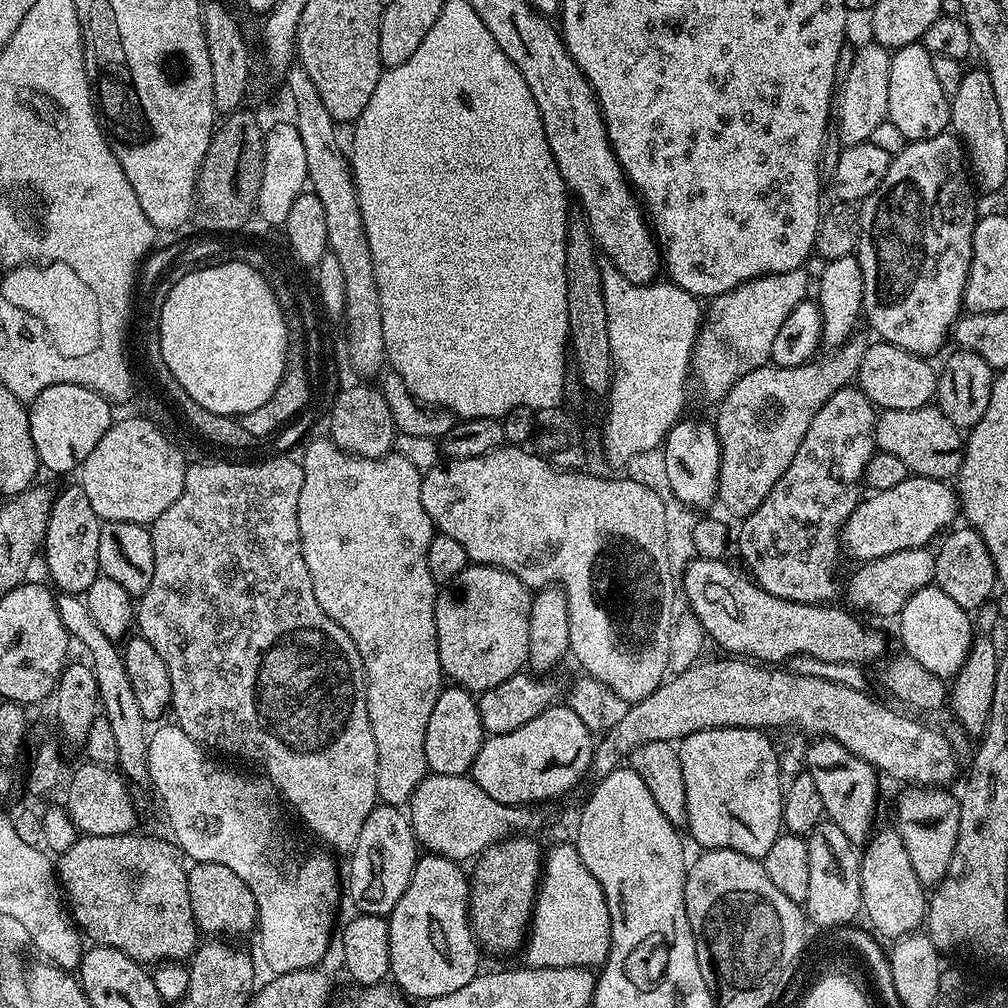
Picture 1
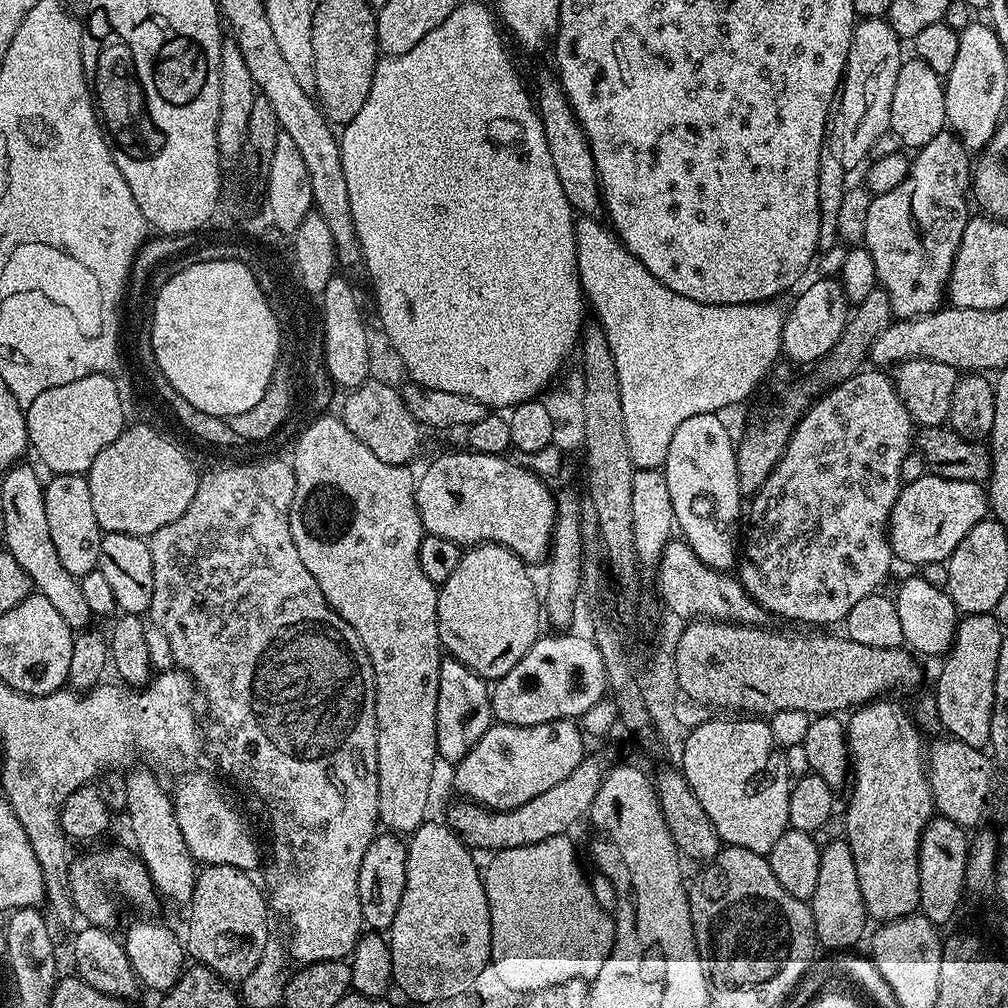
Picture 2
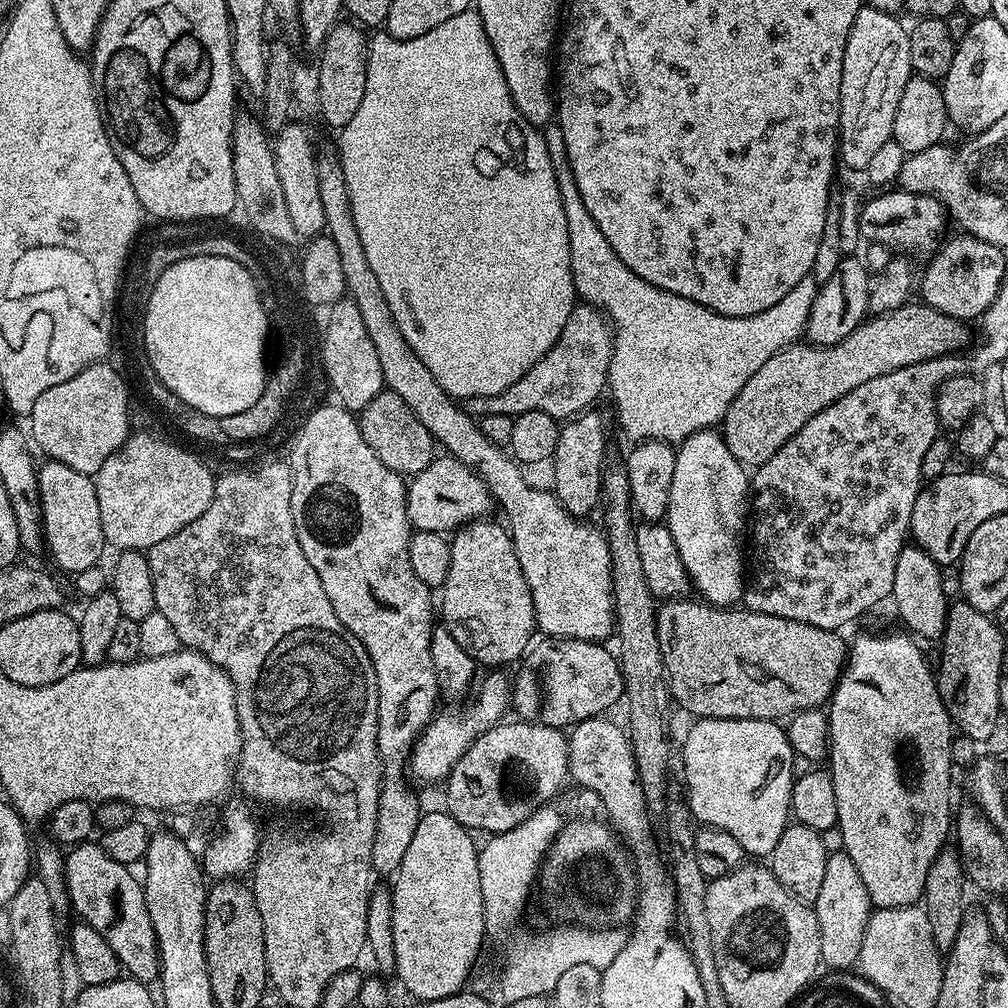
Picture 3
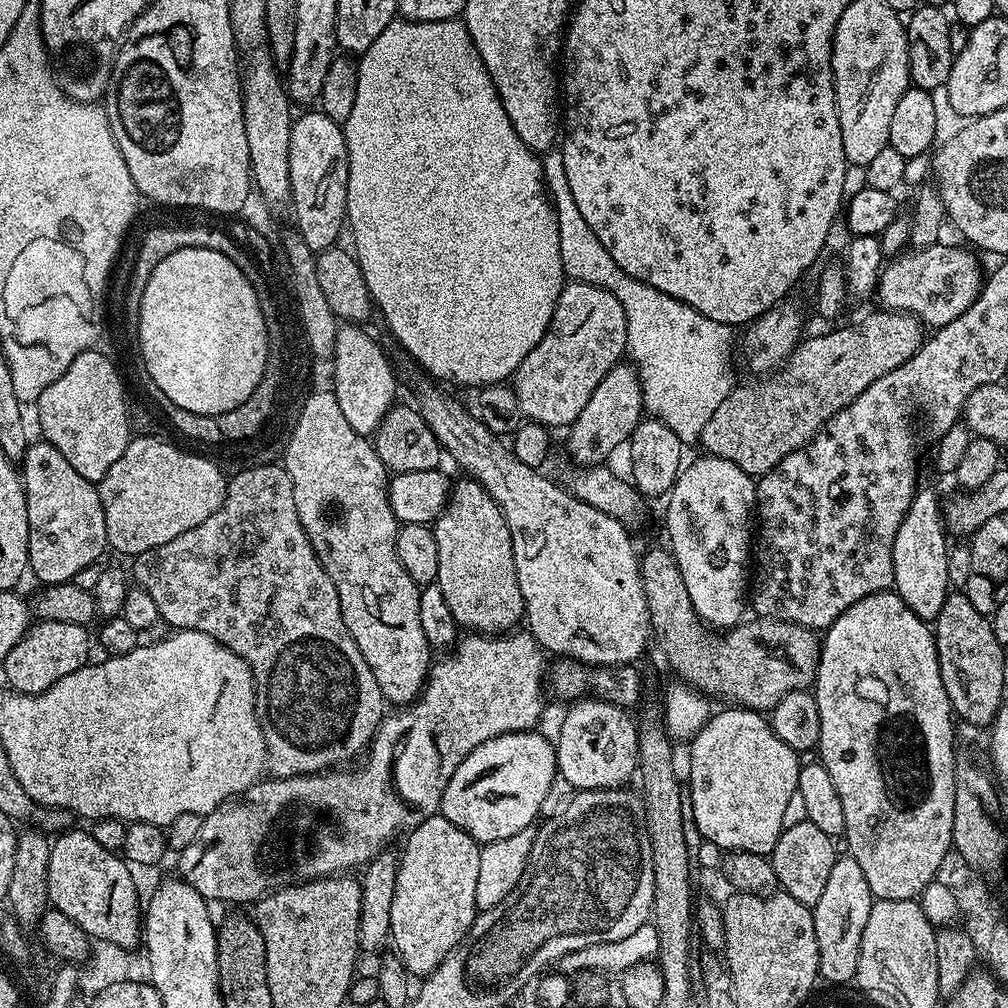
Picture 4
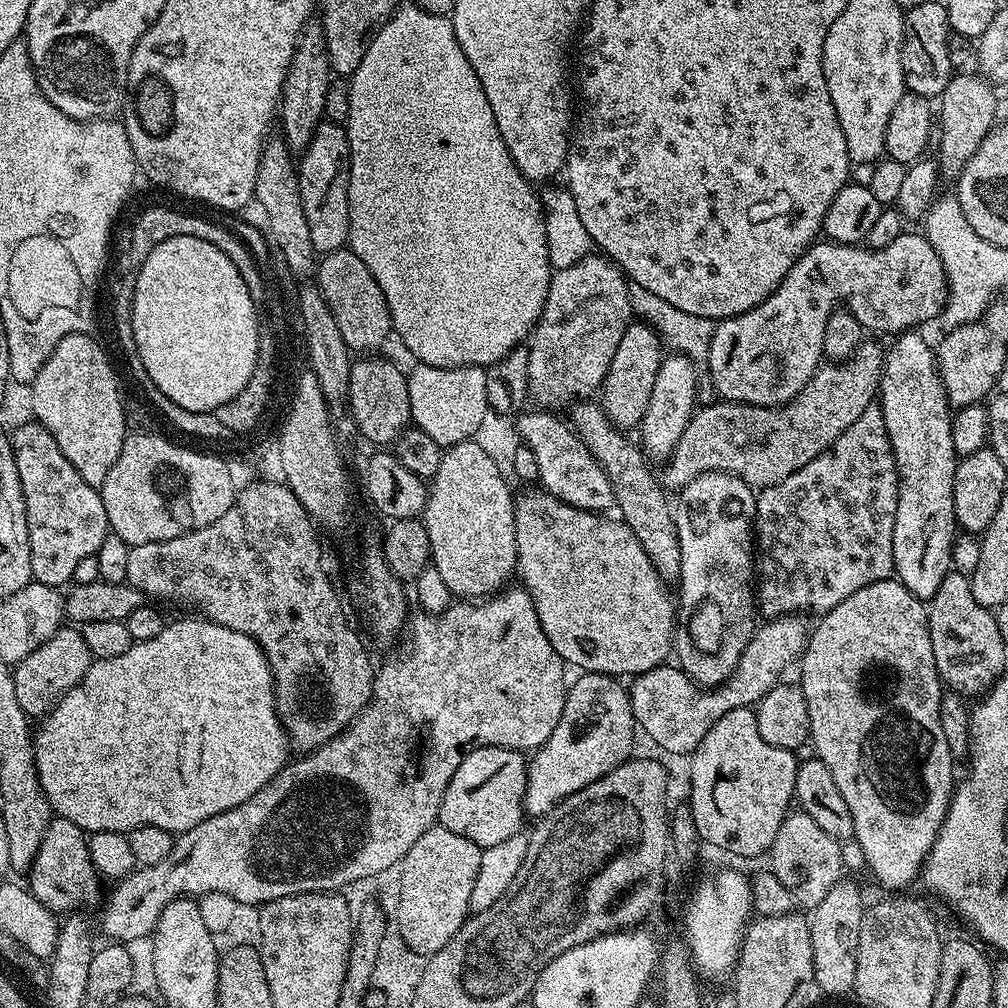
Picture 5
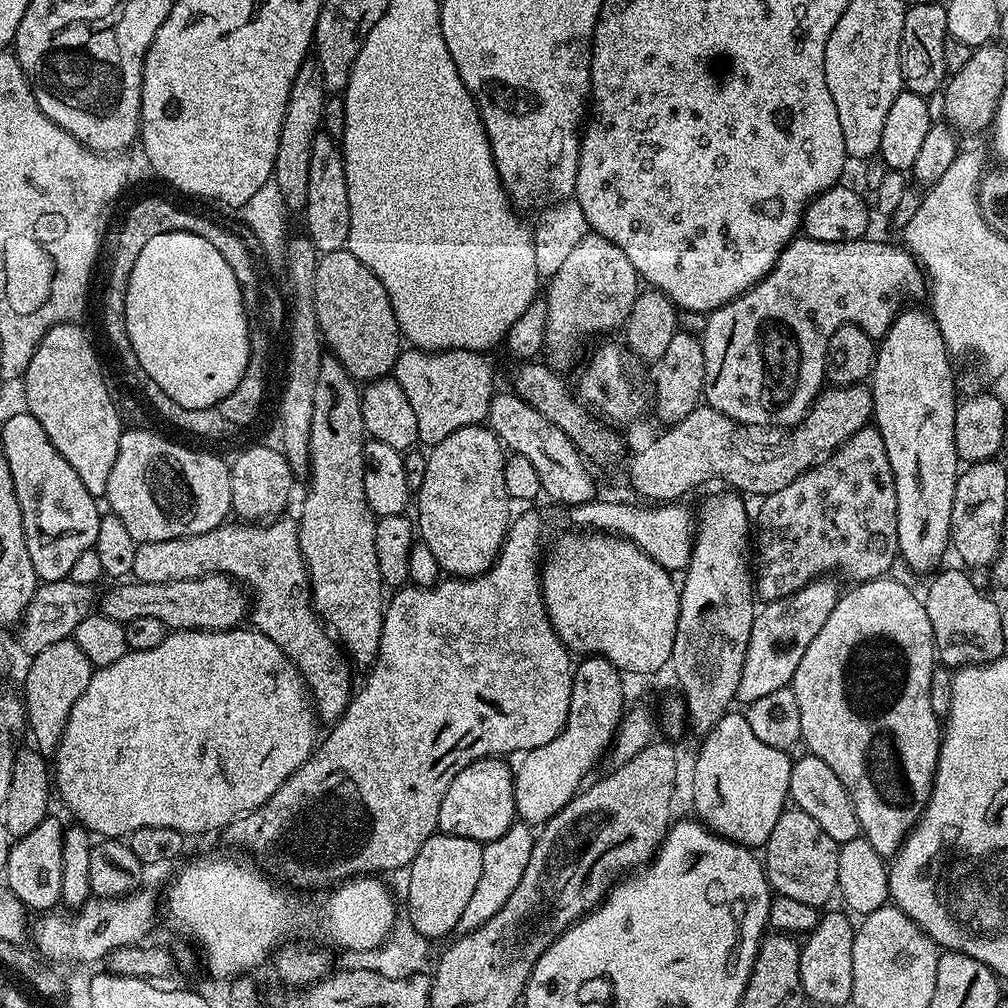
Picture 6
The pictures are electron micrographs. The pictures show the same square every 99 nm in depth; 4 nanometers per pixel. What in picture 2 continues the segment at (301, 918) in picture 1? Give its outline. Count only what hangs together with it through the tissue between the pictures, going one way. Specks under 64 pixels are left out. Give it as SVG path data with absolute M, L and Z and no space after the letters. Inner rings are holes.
M186 773L177 782L176 792L174 788L172 805L176 807L178 830L182 830L182 838L186 838L186 846L193 860L204 866L234 866L247 873L251 873L252 868L261 867L259 846L248 844L247 818L240 813L239 806L228 797L227 790L210 773Z

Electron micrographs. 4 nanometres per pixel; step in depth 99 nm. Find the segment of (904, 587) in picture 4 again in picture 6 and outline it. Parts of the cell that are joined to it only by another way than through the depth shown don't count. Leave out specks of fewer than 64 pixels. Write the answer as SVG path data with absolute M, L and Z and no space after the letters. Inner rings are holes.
M904 310L893 320L888 332L874 352L870 373L874 427L879 430L896 476L896 513L898 514L898 556L916 572L931 573L936 563L950 548L950 518L954 506L956 478L962 461L954 446L954 418L958 407L956 384L952 381L952 364L948 361L949 345L945 344L936 321L927 311Z

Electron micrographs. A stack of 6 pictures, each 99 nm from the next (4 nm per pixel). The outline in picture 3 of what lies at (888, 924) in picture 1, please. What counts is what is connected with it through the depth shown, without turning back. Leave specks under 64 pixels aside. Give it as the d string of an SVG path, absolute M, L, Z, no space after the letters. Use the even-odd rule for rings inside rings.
M907 631L880 632L877 636L860 636L851 641L846 652L846 663L840 674L840 681L832 692L832 699L826 705L828 713L828 746L827 763L832 763L830 775L834 782L834 795L838 801L838 833L843 851L858 866L858 875L862 877L862 886L866 886L866 894L872 899L876 908L911 908L921 903L926 874L930 874L930 866L934 866L934 858L945 851L950 833L954 828L954 805L952 806L952 736L954 725L946 706L940 697L936 685L933 665L928 665L924 652L917 641Z

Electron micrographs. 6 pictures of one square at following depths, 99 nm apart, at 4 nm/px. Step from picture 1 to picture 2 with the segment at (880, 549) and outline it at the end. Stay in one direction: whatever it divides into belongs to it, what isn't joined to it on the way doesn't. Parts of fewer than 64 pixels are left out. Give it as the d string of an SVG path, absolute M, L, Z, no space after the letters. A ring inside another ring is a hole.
M925 474L918 482L904 484L888 519L888 541L893 557L904 564L923 566L945 563L954 546L989 515L988 493L983 483L975 480L951 480Z

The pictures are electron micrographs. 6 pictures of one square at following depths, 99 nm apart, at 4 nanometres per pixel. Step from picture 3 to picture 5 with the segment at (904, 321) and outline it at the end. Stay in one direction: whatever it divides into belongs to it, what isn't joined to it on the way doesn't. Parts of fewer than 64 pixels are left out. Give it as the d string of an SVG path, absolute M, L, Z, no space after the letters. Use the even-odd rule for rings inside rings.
M861 343L849 360L843 362L824 362L816 373L806 382L806 386L796 397L779 407L754 407L750 404L733 404L731 402L715 402L697 407L692 413L686 430L678 438L678 446L674 446L672 455L663 465L662 484L665 489L679 490L687 486L694 478L707 472L729 472L739 480L745 480L753 489L769 488L782 478L790 478L794 470L806 466L818 454L822 454L840 437L858 418L862 418L862 410L866 410L877 399L880 390L880 378L884 371L885 353L880 352L876 344Z

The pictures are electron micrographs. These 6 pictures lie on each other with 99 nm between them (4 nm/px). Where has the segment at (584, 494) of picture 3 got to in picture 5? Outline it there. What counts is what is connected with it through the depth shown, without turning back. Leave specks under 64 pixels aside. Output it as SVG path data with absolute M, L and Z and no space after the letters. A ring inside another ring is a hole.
M643 322L629 324L626 334L622 334L622 342L618 342L618 350L614 350L610 370L598 392L604 413L617 428L635 429L642 422L646 406L650 406L650 394L654 390L654 378L658 378L661 359L662 341L656 331Z

